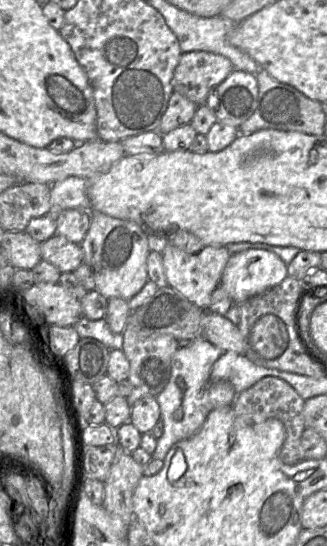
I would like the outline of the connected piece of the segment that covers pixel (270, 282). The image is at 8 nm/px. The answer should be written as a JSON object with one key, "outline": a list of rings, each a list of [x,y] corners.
{"outline":[[[248,249],[230,256],[223,270],[220,285],[228,292],[233,304],[241,304],[279,284],[286,276],[287,265],[278,255],[263,249]]]}

